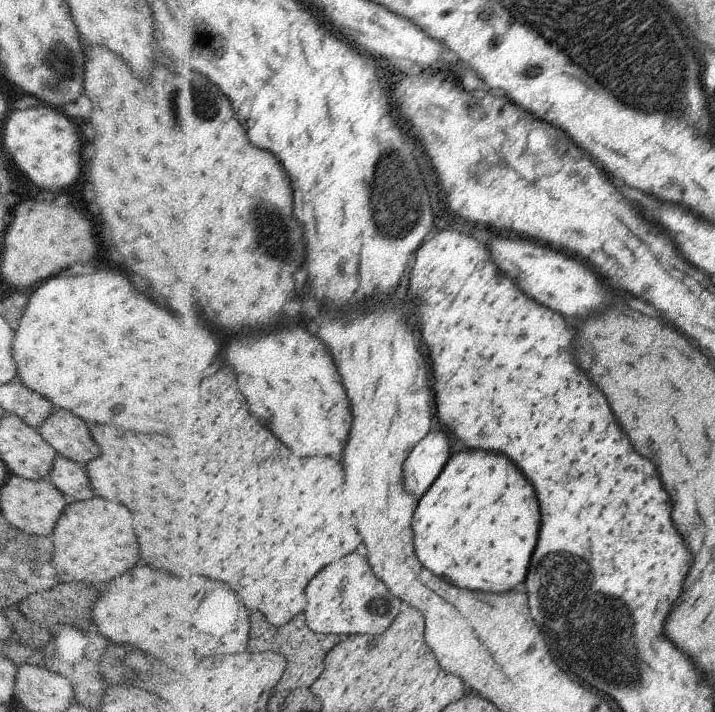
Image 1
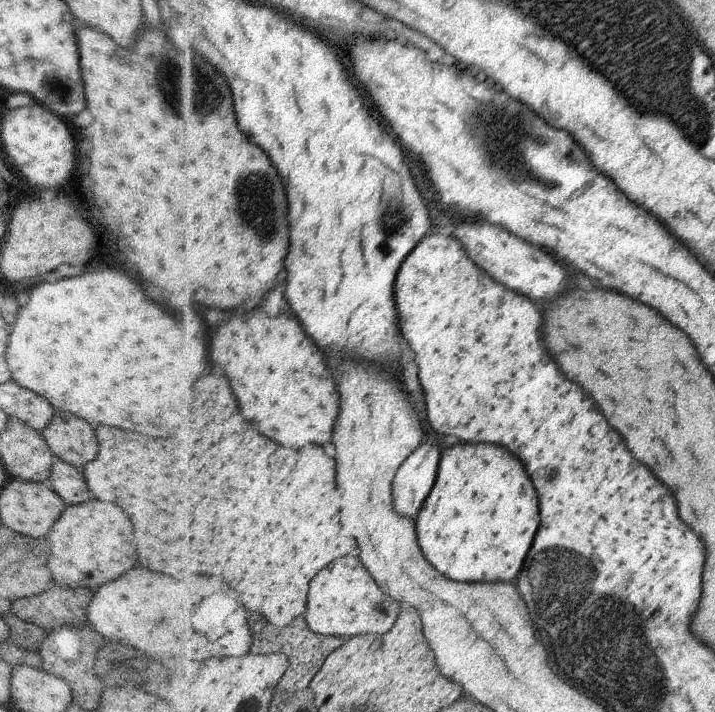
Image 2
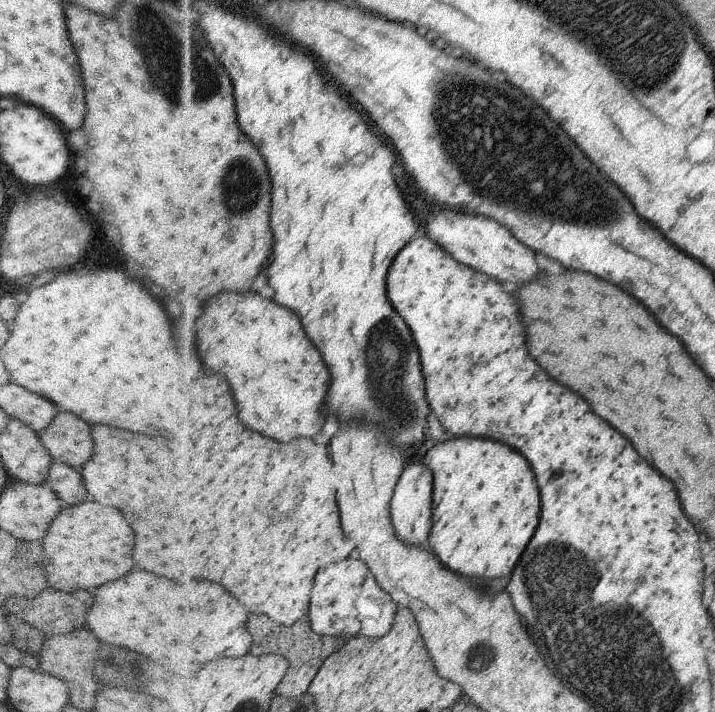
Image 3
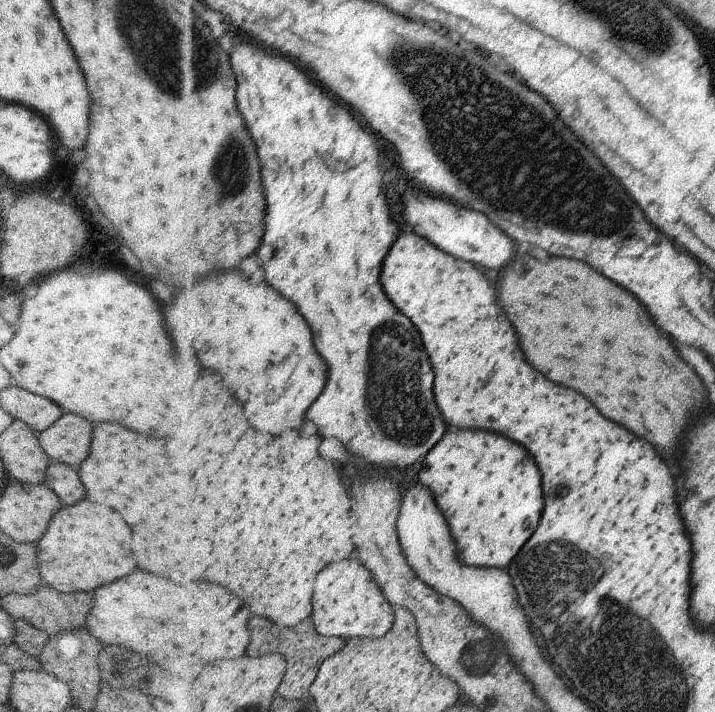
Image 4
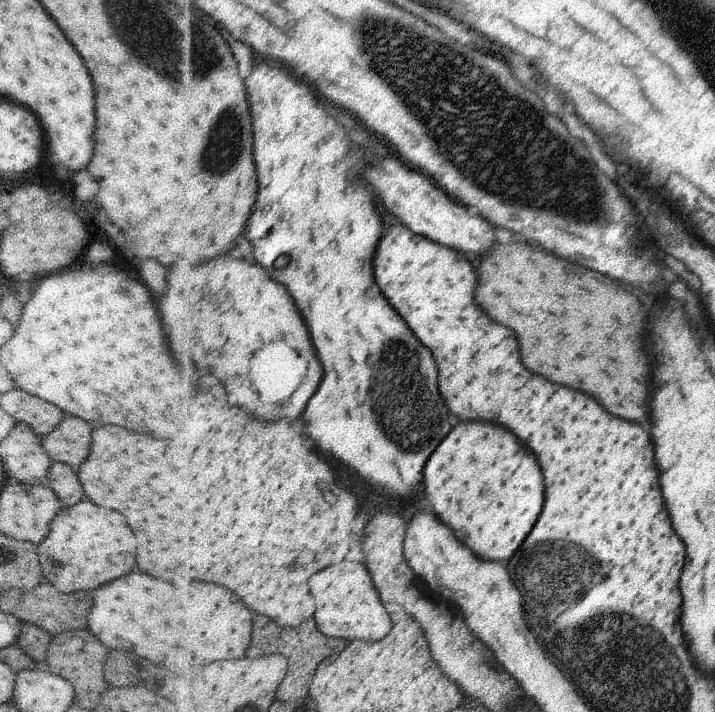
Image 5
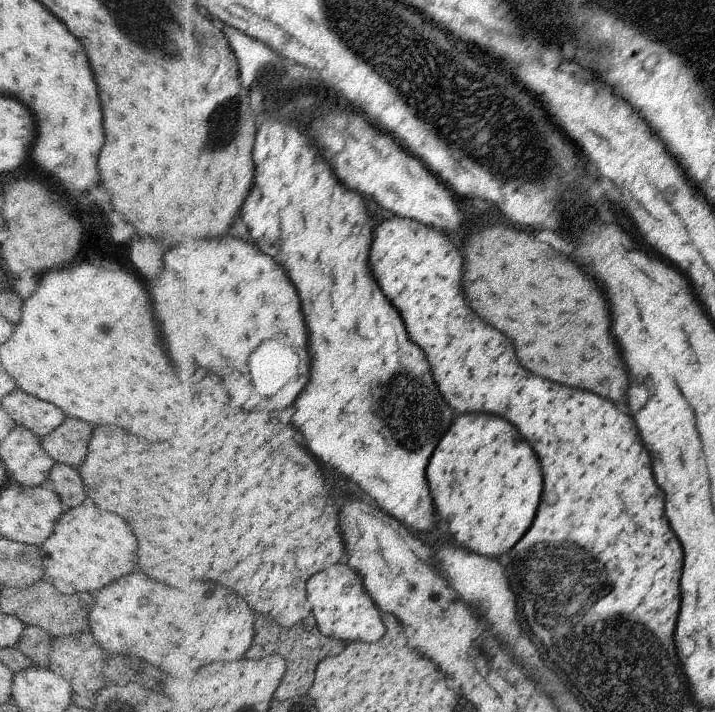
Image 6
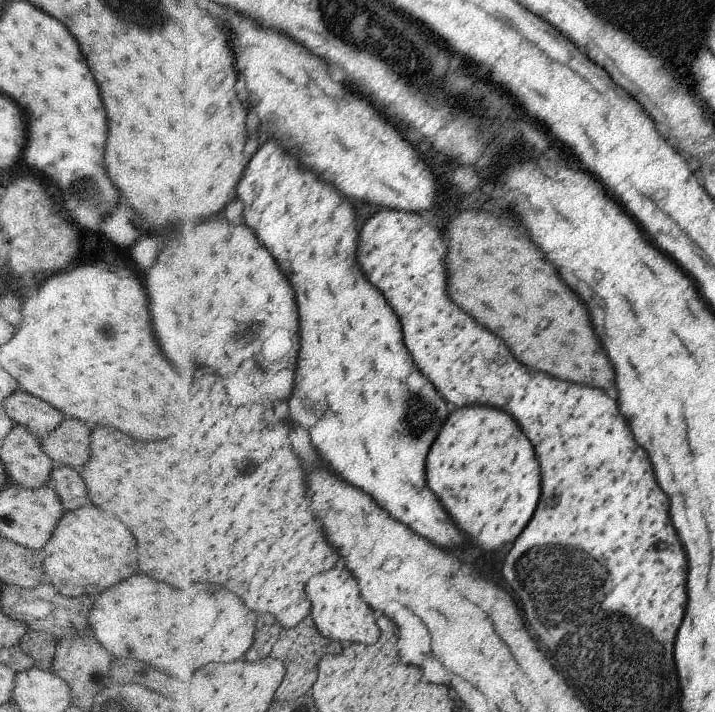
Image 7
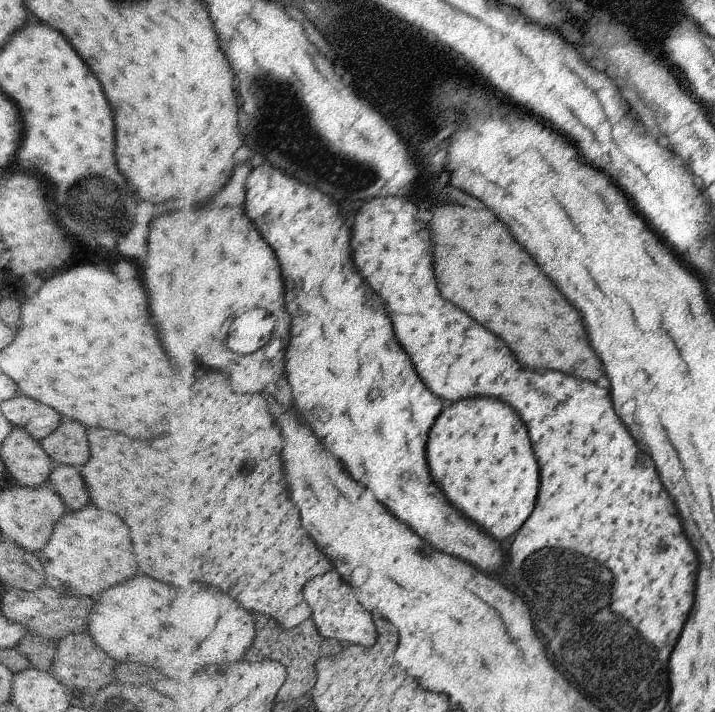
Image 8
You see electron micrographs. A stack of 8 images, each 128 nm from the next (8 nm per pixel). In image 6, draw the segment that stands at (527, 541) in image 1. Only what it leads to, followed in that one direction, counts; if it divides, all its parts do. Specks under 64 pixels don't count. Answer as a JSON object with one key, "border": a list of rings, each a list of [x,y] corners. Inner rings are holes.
{"border":[[[464,414],[464,416],[458,416],[458,420],[454,420],[454,424],[450,426],[450,432],[446,432],[446,436],[442,438],[442,444],[438,444],[438,452],[434,452],[434,460],[430,460],[430,492],[434,492],[434,500],[438,500],[440,518],[448,522],[448,532],[458,544],[484,556],[500,556],[500,554],[506,554],[532,526],[536,508],[542,498],[542,472],[540,472],[540,464],[534,450],[510,422],[498,416],[488,416],[488,414]]]}

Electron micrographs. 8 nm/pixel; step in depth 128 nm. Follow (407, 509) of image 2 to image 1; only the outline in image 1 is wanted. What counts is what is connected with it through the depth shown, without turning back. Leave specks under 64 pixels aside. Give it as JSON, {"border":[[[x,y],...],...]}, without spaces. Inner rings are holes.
{"border":[[[440,427],[440,430],[436,428],[430,432],[430,436],[422,440],[422,444],[414,450],[414,456],[406,462],[406,490],[420,500],[430,492],[430,487],[451,458],[446,438],[448,432],[444,434],[444,431],[446,429]]]}

